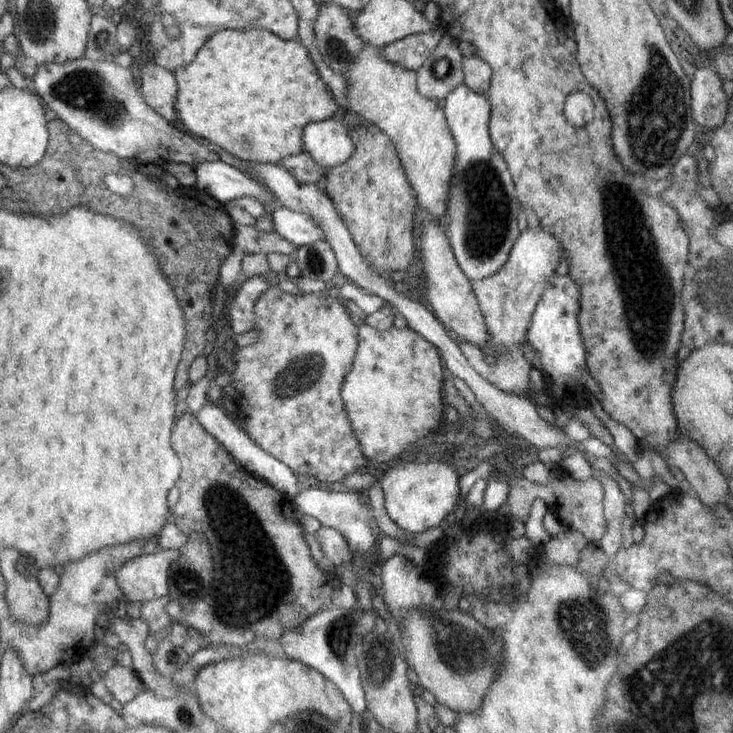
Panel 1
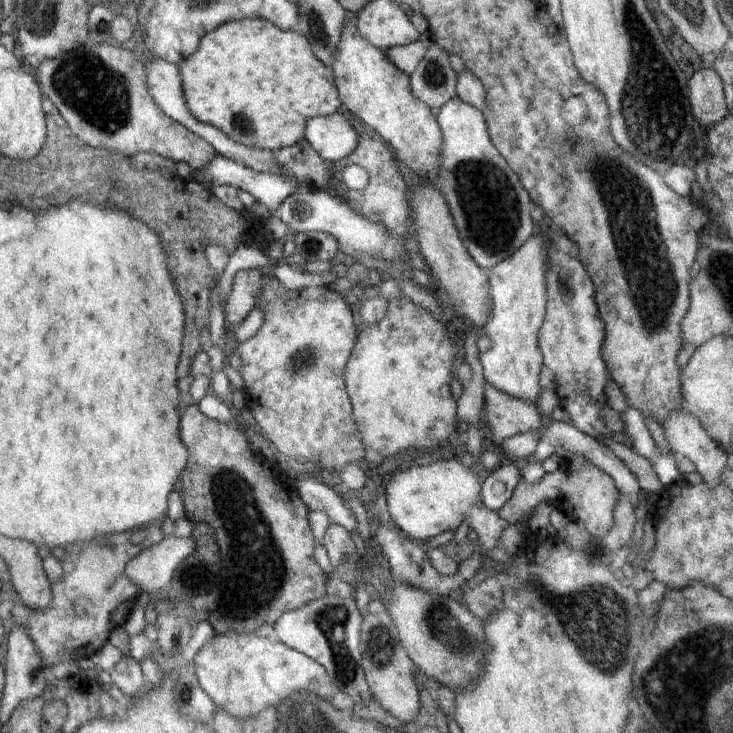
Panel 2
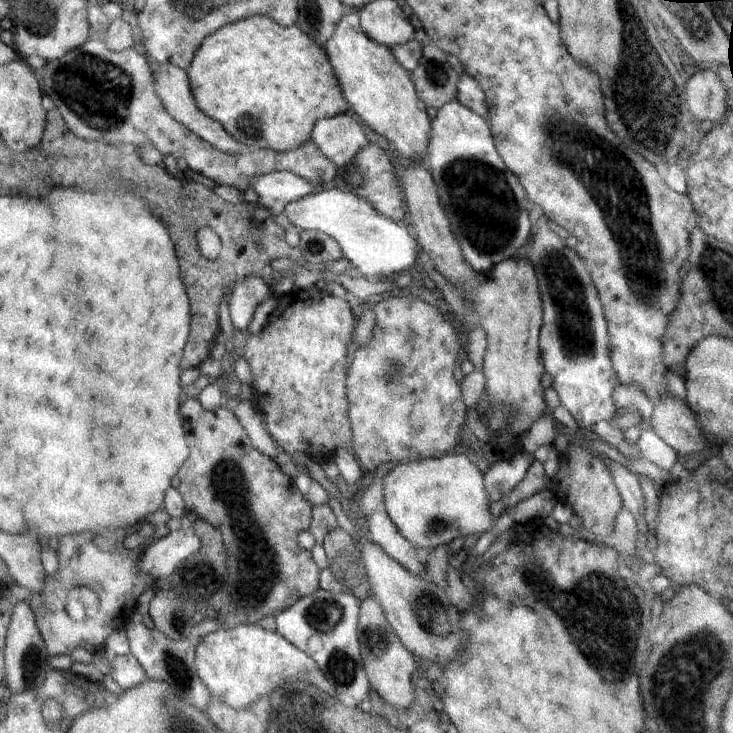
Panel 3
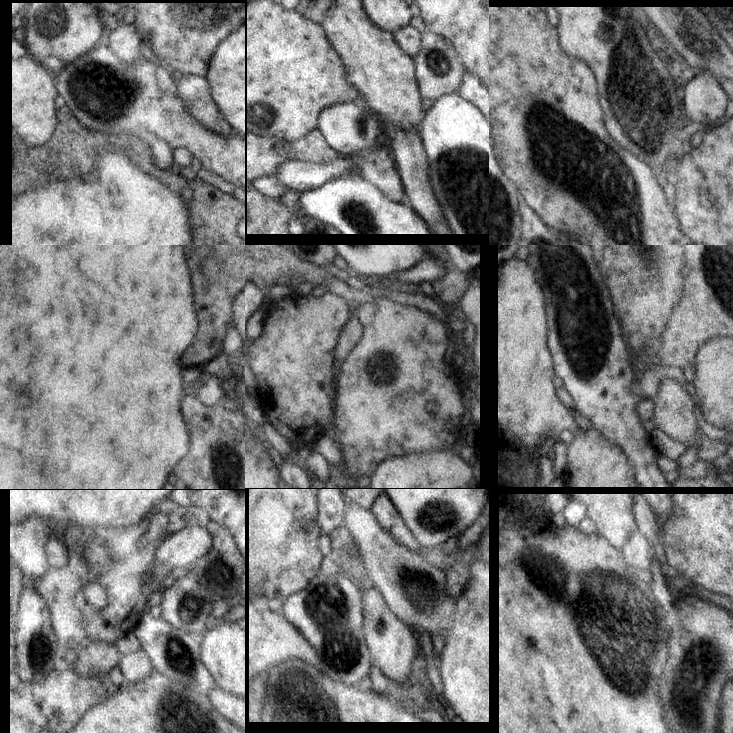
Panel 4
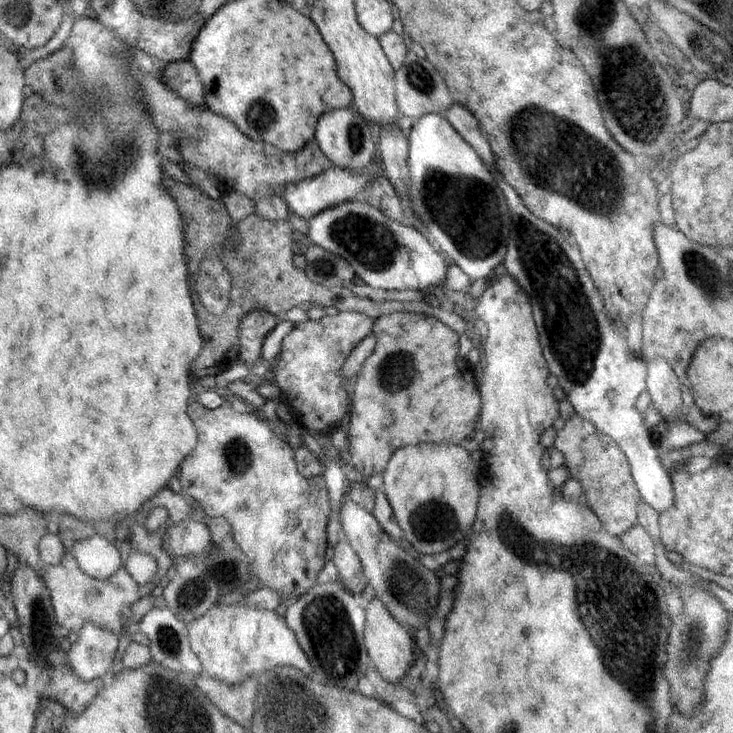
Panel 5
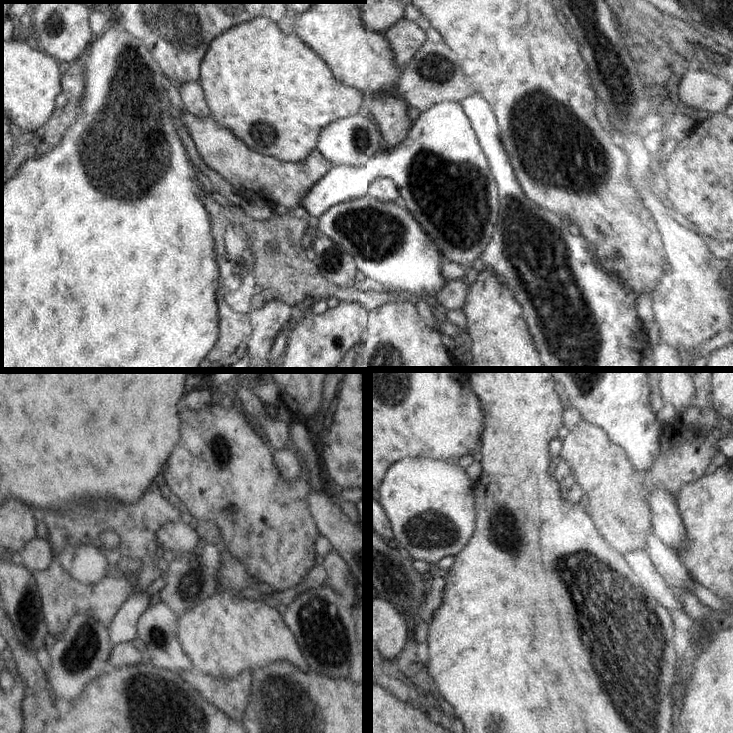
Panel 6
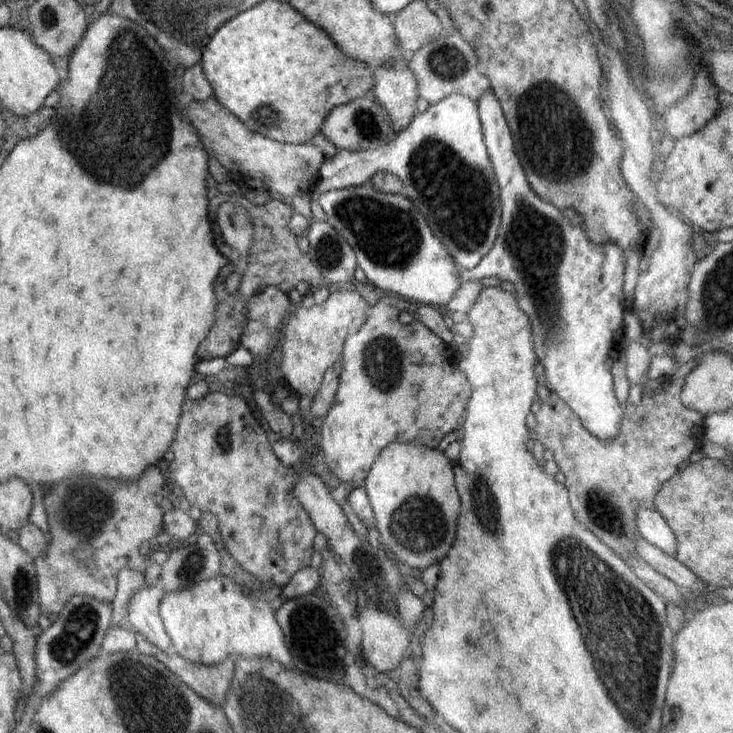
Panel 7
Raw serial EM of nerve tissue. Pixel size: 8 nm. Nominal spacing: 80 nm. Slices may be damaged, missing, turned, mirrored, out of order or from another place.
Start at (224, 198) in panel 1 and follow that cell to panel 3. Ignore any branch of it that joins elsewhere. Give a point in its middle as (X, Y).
(275, 190)

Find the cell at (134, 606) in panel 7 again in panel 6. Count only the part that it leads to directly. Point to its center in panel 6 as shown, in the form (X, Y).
(158, 627)

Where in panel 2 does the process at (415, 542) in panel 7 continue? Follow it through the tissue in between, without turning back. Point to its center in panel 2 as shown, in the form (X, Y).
(424, 502)

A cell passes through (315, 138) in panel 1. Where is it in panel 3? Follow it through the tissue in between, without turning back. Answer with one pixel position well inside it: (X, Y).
(340, 138)

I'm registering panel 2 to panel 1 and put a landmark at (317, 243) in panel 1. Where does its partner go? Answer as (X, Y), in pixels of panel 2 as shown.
(311, 227)

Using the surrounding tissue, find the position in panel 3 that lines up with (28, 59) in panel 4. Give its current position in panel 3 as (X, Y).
(16, 56)

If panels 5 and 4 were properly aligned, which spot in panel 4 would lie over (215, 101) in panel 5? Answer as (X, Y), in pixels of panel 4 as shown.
(233, 115)

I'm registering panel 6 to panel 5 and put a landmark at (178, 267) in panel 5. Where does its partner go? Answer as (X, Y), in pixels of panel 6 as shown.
(199, 262)

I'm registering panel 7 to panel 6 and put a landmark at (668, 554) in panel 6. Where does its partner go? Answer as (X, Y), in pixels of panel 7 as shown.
(649, 543)

